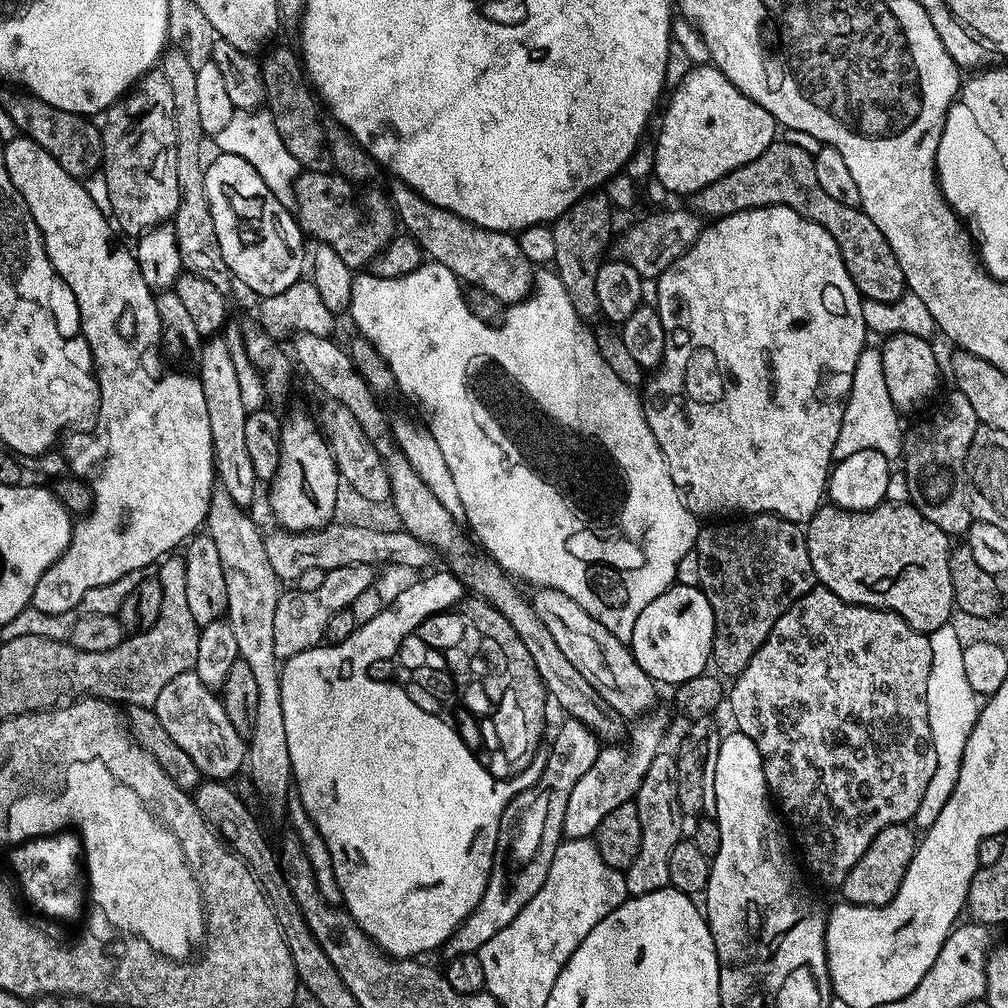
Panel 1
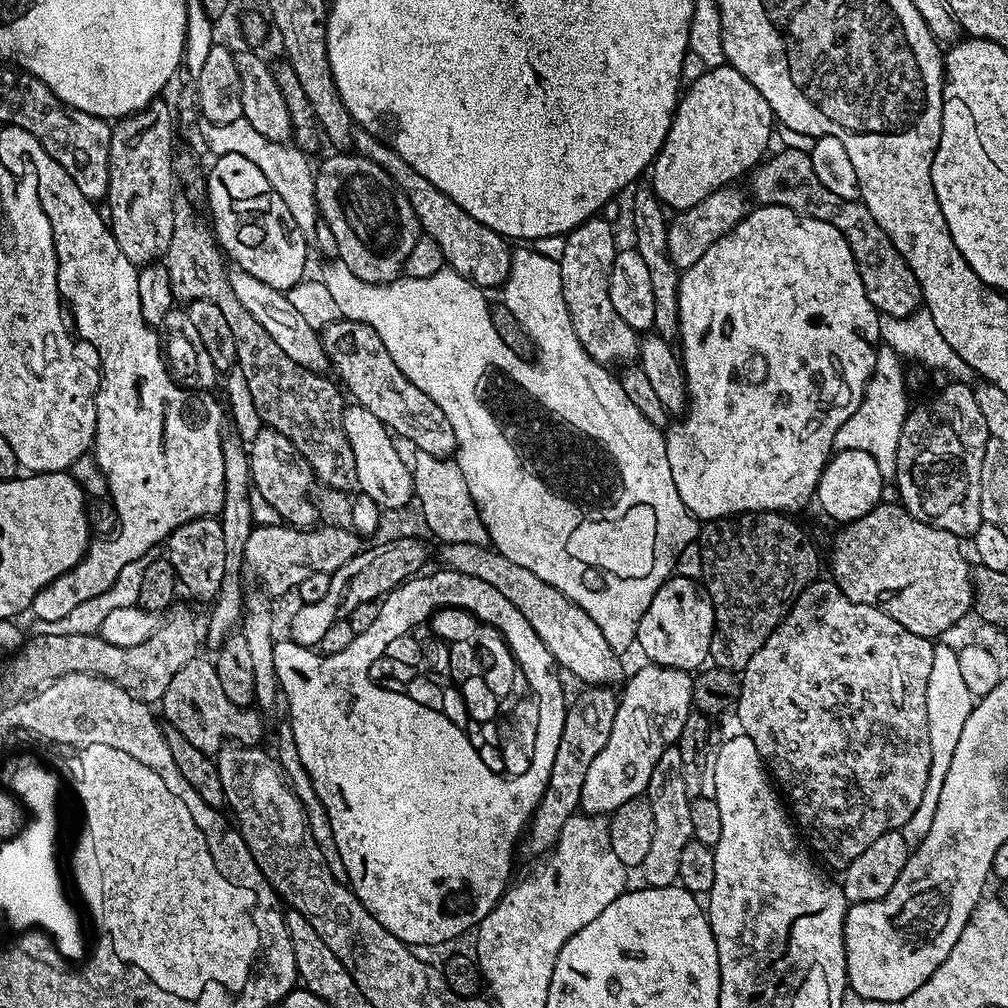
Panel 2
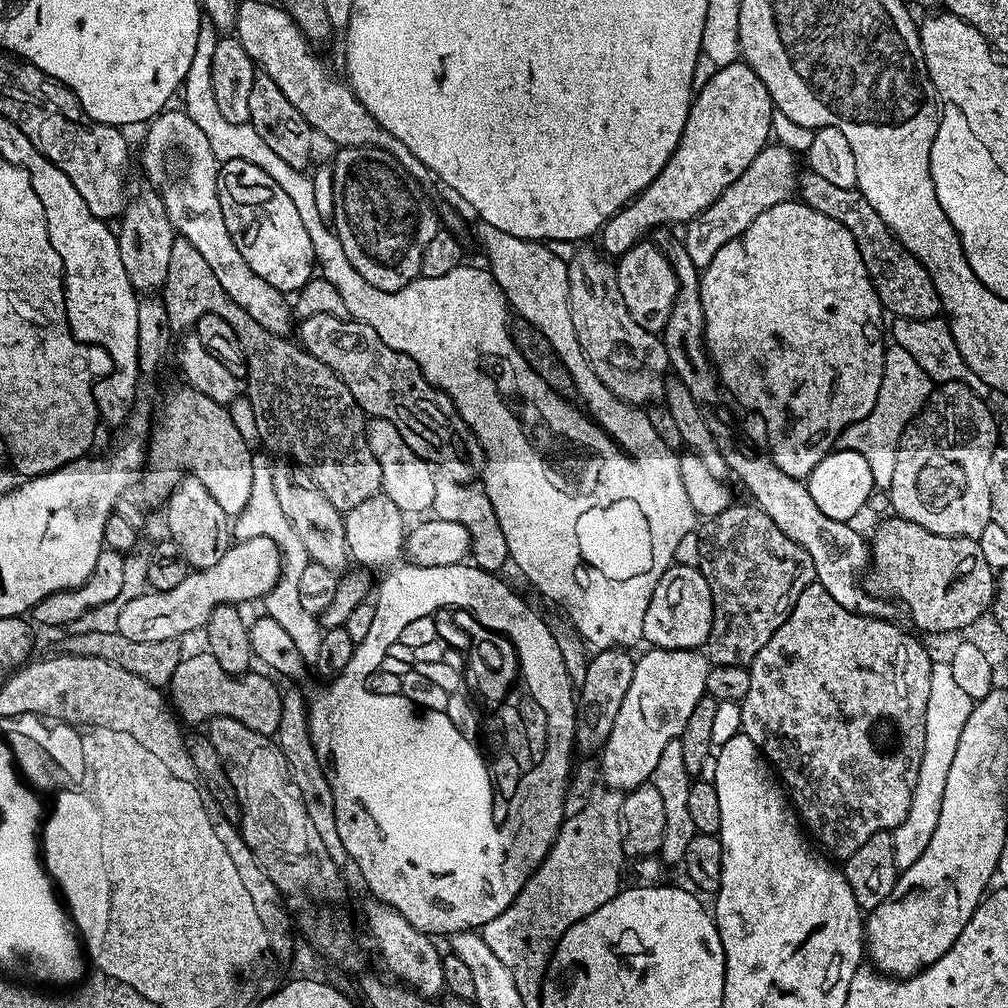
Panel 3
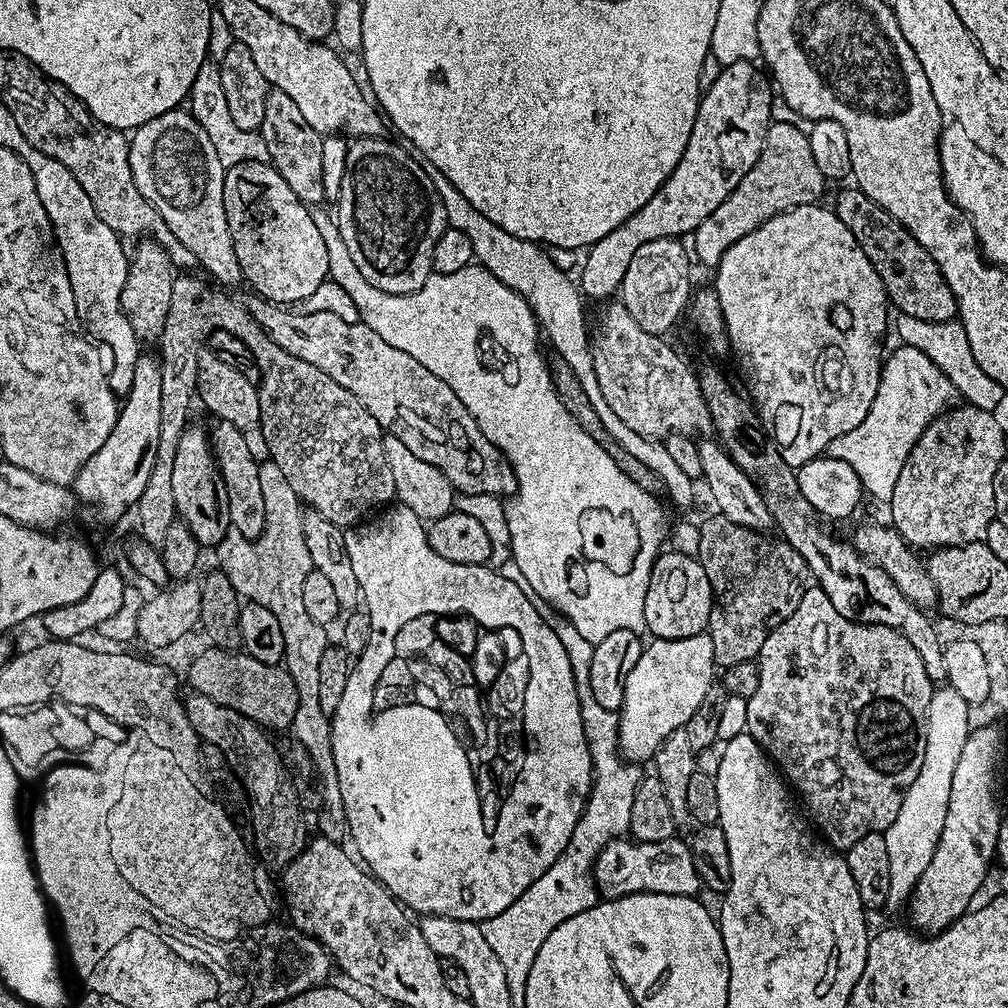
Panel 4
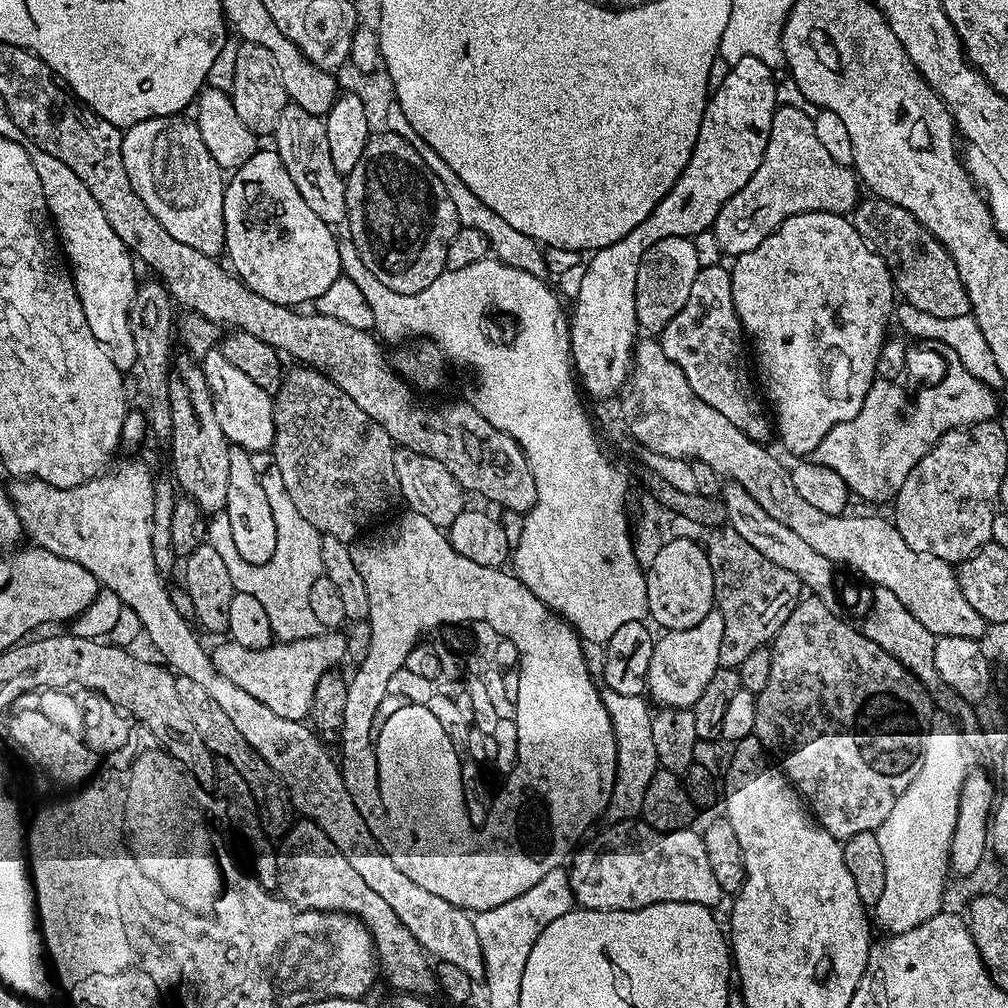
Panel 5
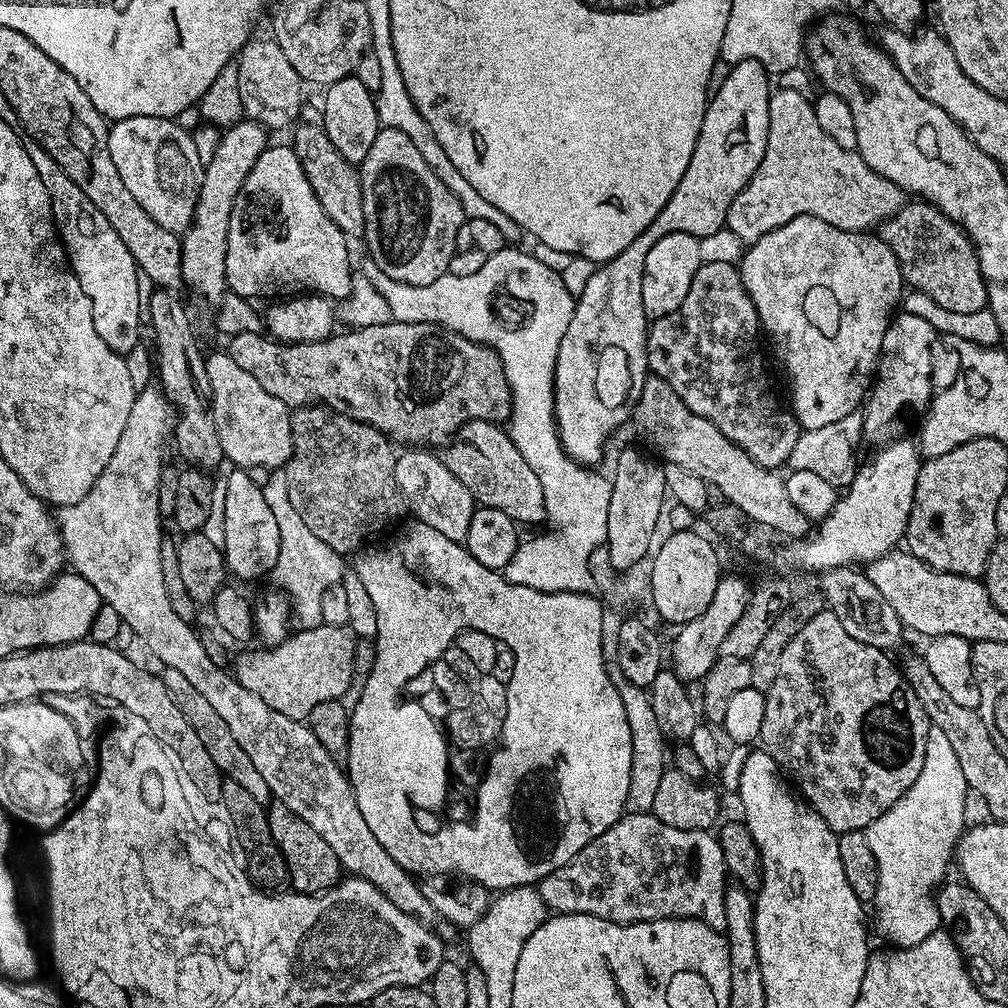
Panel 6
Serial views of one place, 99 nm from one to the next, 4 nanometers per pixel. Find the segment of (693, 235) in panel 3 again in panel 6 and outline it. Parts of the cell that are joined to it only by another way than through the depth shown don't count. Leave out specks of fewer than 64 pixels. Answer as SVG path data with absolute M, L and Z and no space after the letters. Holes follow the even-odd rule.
M777 87L770 98L766 154L762 154L762 162L754 178L750 178L738 198L734 198L728 211L726 228L732 231L744 246L753 244L758 238L770 234L770 230L799 216L817 216L822 218L822 222L830 222L830 226L838 226L838 230L868 232L883 225L884 221L903 208L905 203L906 193L902 189L894 186L894 182L882 178L882 174L870 170L859 152L842 150L842 146L838 146L838 142L834 142L834 138L830 138L830 134L826 134L822 126L818 126L816 105L812 100L802 98L802 94L797 94L794 90Z

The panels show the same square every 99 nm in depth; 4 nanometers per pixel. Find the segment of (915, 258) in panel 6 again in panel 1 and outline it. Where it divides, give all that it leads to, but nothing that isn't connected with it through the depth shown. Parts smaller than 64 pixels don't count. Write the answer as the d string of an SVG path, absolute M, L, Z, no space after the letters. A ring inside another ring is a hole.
M772 143L766 151L758 154L758 158L746 162L746 166L738 166L738 170L730 170L730 174L718 178L718 182L710 182L710 186L693 192L690 204L704 218L719 218L751 208L773 208L780 204L783 208L794 210L802 218L822 225L830 238L838 242L842 262L864 300L894 302L906 294L902 266L898 266L898 258L894 258L890 242L882 238L882 230L870 222L863 208L851 208L842 202L834 202L834 198L826 194L826 190L818 186L813 153L798 146Z

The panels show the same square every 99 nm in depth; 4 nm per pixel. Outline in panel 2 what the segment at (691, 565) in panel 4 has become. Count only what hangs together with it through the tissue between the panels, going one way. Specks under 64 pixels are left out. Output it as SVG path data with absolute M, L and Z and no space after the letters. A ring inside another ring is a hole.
M672 574L654 594L649 608L642 614L635 643L644 651L645 661L691 673L709 659L715 620L712 600L703 587L695 579Z

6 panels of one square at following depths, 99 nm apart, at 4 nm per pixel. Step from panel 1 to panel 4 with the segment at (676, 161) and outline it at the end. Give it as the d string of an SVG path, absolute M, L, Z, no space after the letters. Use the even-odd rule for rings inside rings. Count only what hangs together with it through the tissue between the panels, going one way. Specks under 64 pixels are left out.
M739 60L721 67L717 80L703 89L694 130L690 130L690 142L686 142L686 154L682 154L682 162L674 166L674 174L662 182L658 194L654 194L642 210L630 214L618 230L610 230L606 238L587 249L578 272L578 287L589 301L604 302L619 293L622 278L626 278L626 270L638 246L695 232L722 202L726 202L738 182L746 178L750 166L758 162L768 126L772 123L774 88L769 77L763 71L760 73L756 66Z

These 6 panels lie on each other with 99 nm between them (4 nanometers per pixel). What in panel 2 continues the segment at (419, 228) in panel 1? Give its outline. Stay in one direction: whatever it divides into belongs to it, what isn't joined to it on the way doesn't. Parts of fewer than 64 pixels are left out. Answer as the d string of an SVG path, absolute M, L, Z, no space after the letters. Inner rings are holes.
M360 130L355 133L354 148L359 155L370 158L373 164L386 170L386 174L394 178L394 182L403 190L406 198L410 198L410 206L414 206L414 214L418 218L423 235L434 238L434 242L442 246L442 254L447 267L458 274L467 276L478 287L485 290L499 289L503 285L508 279L513 253L505 237L482 226L482 222L470 218L470 214L466 214L466 210L462 210L458 202L446 198L446 194L438 190L438 186L426 182L426 178L422 178L422 174L418 174L418 170L414 170L414 166L410 166L406 158L402 158L393 148L389 148L385 141Z

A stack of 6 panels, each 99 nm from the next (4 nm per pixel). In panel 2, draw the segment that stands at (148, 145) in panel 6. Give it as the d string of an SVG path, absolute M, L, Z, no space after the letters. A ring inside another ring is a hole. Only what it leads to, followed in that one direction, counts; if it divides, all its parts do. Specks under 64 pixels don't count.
M232 266L228 268L228 277L230 278L230 290L234 290L234 295L246 310L250 310L251 316L260 323L262 330L278 342L279 348L286 353L292 361L298 362L298 366L306 366L310 370L324 374L329 371L330 363L328 355L324 349L324 342L321 333L294 306L290 306L287 295L281 289L274 286L266 286L266 282L258 282L246 270Z

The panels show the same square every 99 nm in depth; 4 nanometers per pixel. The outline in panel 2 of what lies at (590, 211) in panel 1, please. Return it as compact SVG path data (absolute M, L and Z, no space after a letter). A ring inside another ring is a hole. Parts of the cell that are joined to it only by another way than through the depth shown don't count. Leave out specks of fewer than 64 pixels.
M597 214L569 232L564 237L566 254L562 254L560 259L560 273L566 310L570 310L574 334L578 334L578 342L582 342L586 354L605 366L624 366L639 357L640 336L626 326L624 319L618 318L618 310L614 310L614 305L610 303L608 279L618 251L612 230L614 224Z

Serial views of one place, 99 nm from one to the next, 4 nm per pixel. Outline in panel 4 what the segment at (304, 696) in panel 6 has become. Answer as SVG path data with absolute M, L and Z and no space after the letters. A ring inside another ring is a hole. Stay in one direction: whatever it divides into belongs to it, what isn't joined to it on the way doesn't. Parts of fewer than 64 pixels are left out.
M208 646L201 656L192 660L188 668L188 684L197 696L205 696L222 706L230 706L238 714L250 718L261 728L291 729L294 710L298 708L298 690L294 678L280 664L267 664L243 650L228 651Z

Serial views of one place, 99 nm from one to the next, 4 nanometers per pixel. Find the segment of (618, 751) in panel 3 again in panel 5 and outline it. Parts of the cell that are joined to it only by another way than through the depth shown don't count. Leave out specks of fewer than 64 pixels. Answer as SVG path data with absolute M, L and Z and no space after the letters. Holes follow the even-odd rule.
M713 611L698 622L698 626L690 626L690 630L665 631L664 637L657 639L652 646L650 666L646 677L646 692L657 705L666 708L691 709L698 698L702 698L702 690L710 683L710 678L721 667L718 650L721 649L722 614Z

